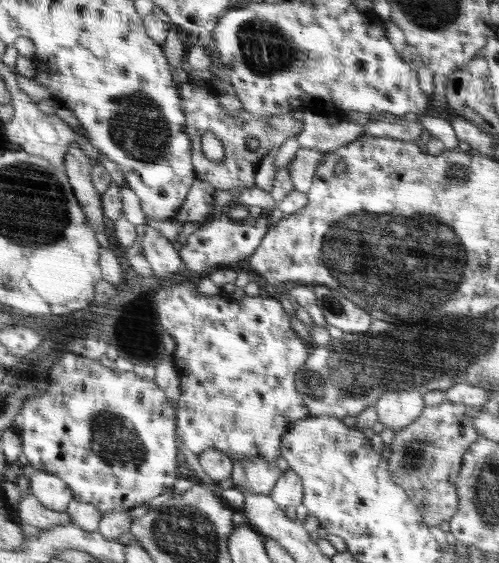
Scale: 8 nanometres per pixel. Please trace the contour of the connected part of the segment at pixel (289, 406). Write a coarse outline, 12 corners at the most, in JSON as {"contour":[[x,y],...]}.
{"contour":[[156,291],[175,436],[281,456],[310,347],[274,297]]}

